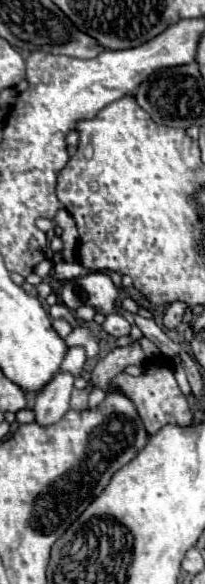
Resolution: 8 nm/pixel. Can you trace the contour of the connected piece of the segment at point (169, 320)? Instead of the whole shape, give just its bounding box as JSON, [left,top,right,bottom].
[163,303,187,329]

